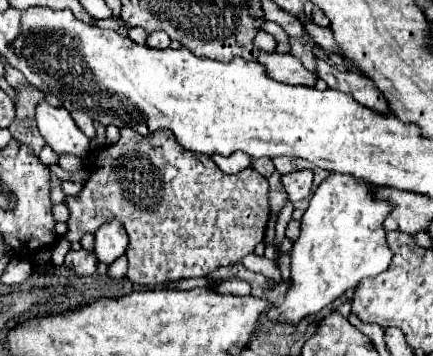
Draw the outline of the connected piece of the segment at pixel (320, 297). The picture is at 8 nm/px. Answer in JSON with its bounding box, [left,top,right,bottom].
[266,173,392,327]

